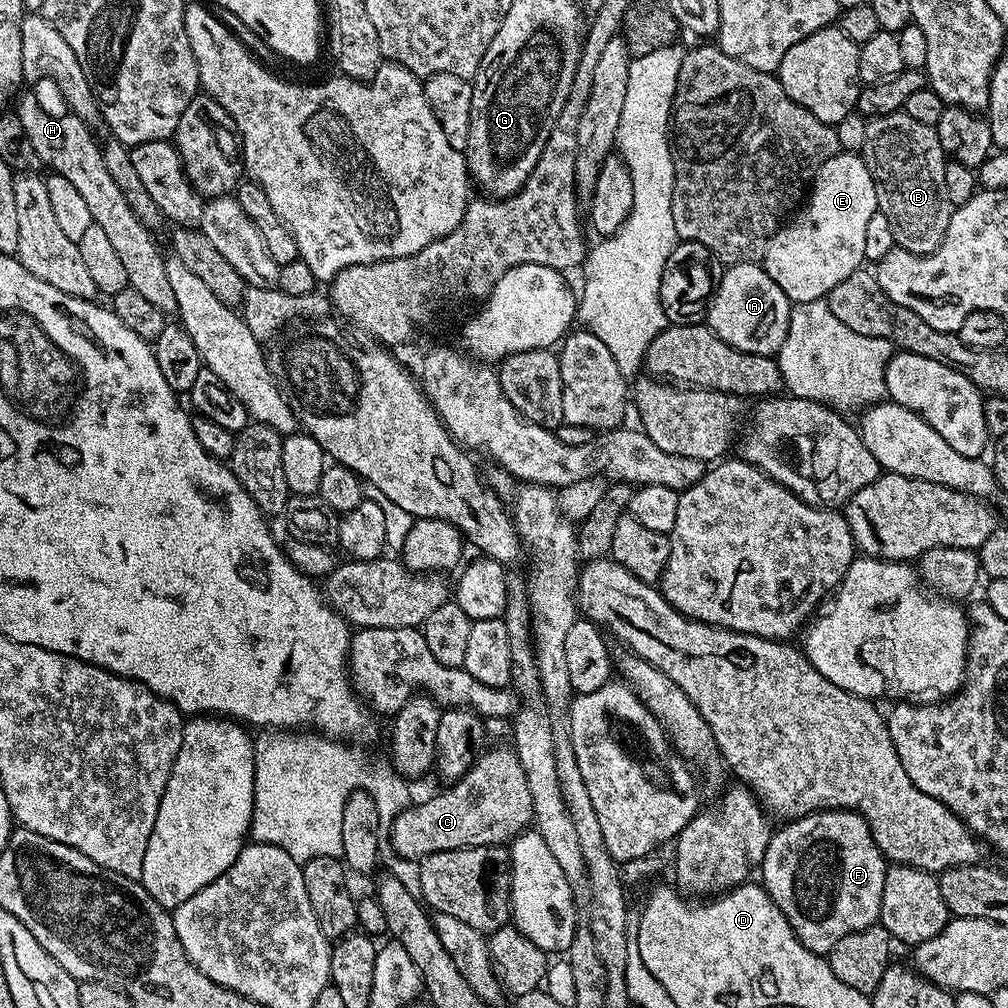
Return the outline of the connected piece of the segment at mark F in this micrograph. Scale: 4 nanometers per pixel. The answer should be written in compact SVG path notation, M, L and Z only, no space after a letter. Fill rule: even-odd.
M812 810L792 819L796 818L773 831L762 861L762 884L790 922L802 946L811 952L827 954L846 934L854 934L879 921L886 857L876 845L868 819L856 810Z

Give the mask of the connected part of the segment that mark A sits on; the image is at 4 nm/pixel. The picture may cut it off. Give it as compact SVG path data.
M748 263L730 264L723 269L724 277L721 280L719 277L712 293L712 299L706 309L706 323L715 336L722 338L722 342L726 342L731 348L737 348L739 352L775 357L788 333L788 319L793 305L786 298L786 294L782 294L782 290L778 290L774 280L764 272L759 263Z

